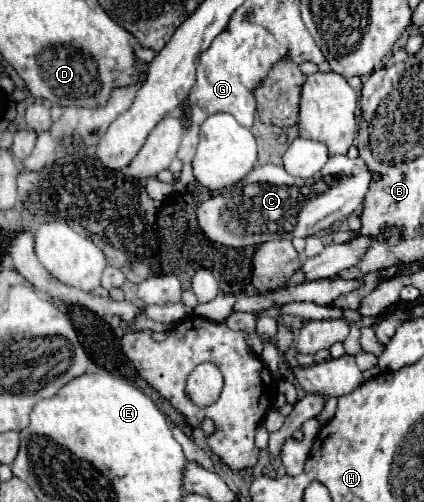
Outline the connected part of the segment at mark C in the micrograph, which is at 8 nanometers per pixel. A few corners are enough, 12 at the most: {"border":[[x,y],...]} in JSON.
{"border":[[362,158],[310,178],[254,168],[202,202],[198,224],[232,248],[306,238],[364,202]]}

